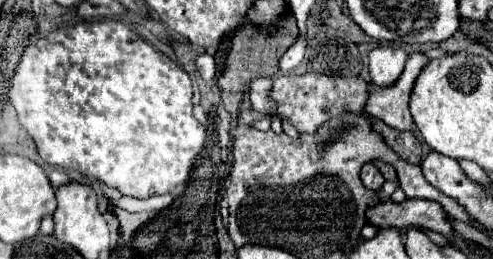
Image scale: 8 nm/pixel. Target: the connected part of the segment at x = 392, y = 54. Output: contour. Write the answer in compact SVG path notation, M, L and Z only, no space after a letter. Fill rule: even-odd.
M377 46L369 52L369 74L377 86L393 84L407 62L407 52L401 46Z

